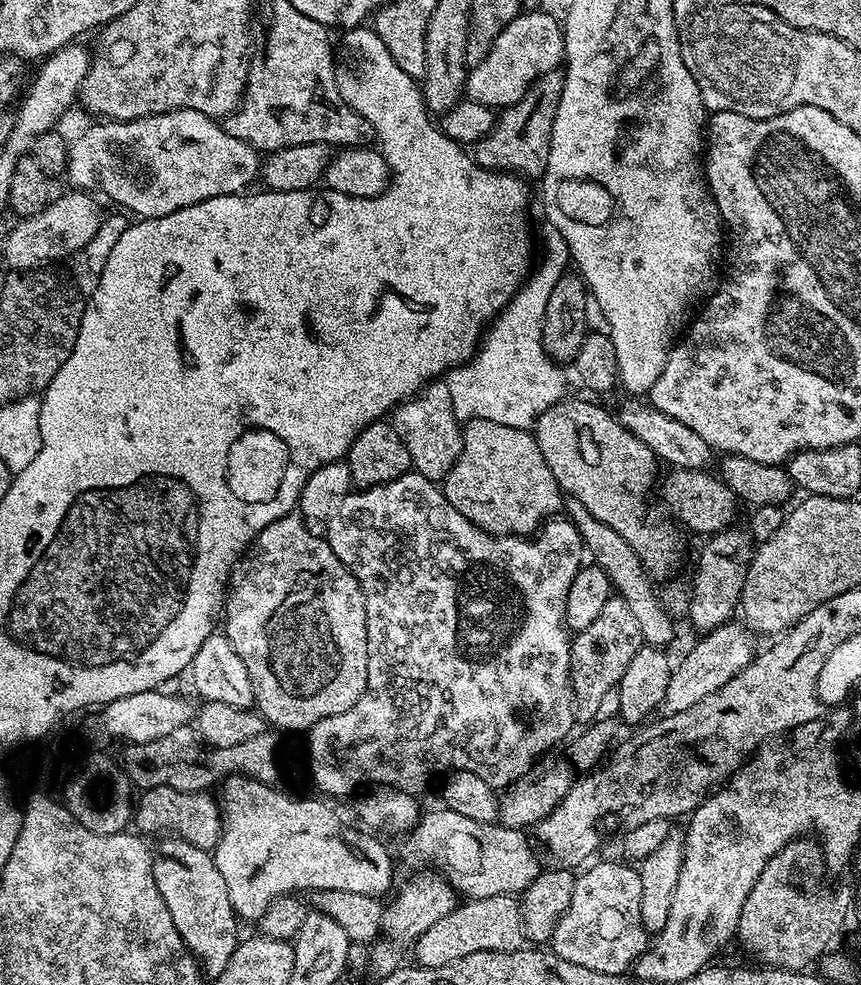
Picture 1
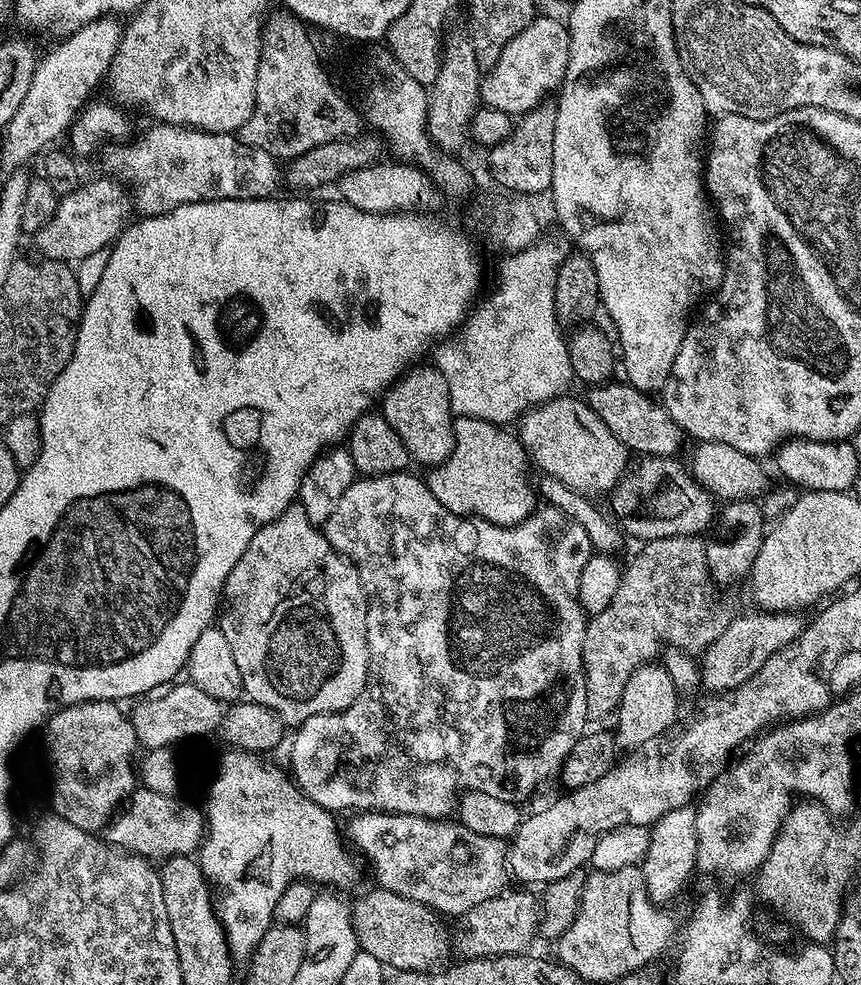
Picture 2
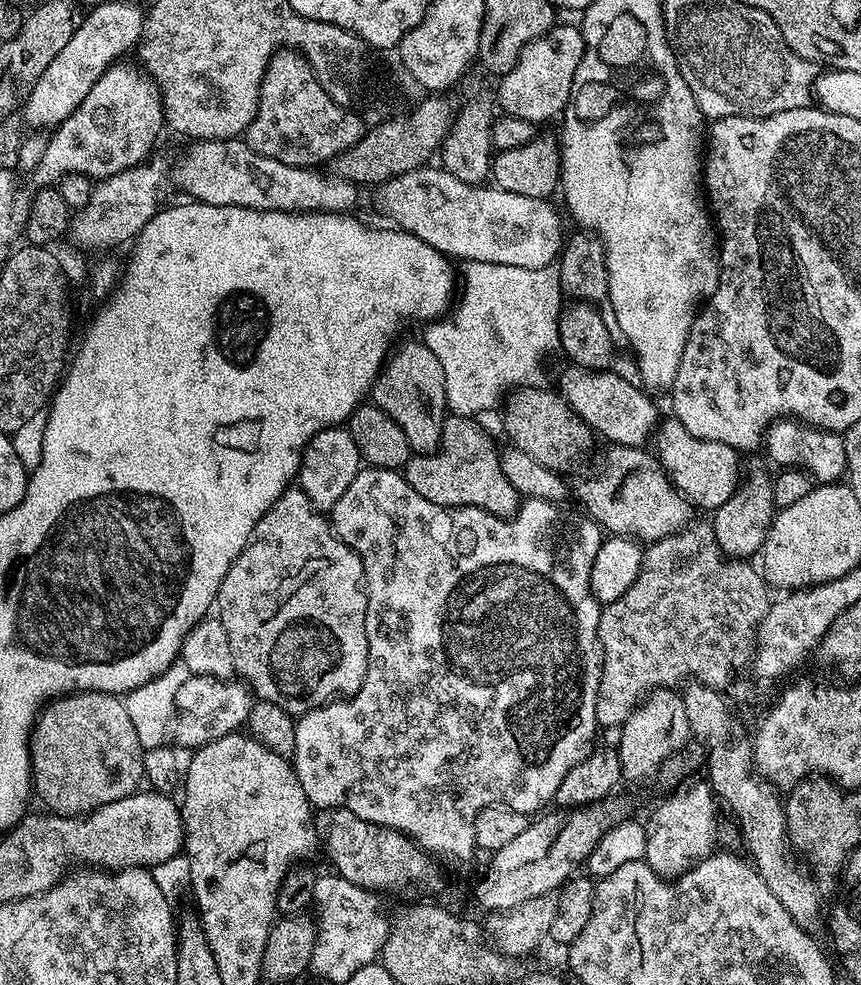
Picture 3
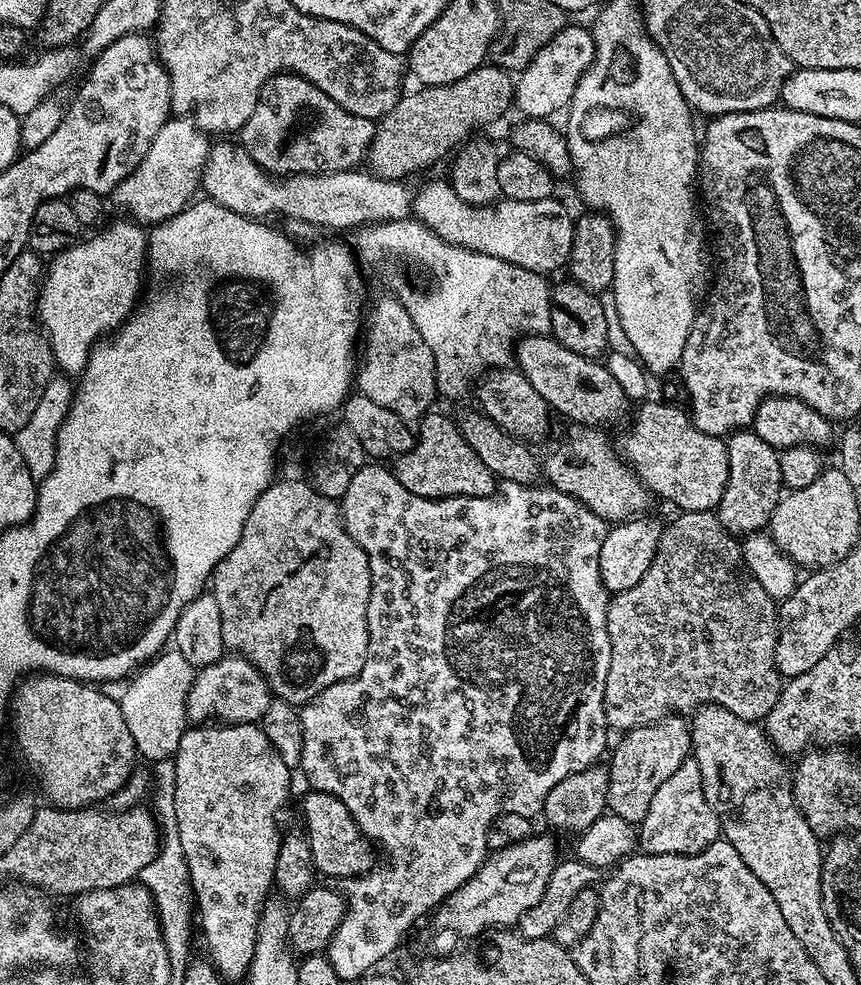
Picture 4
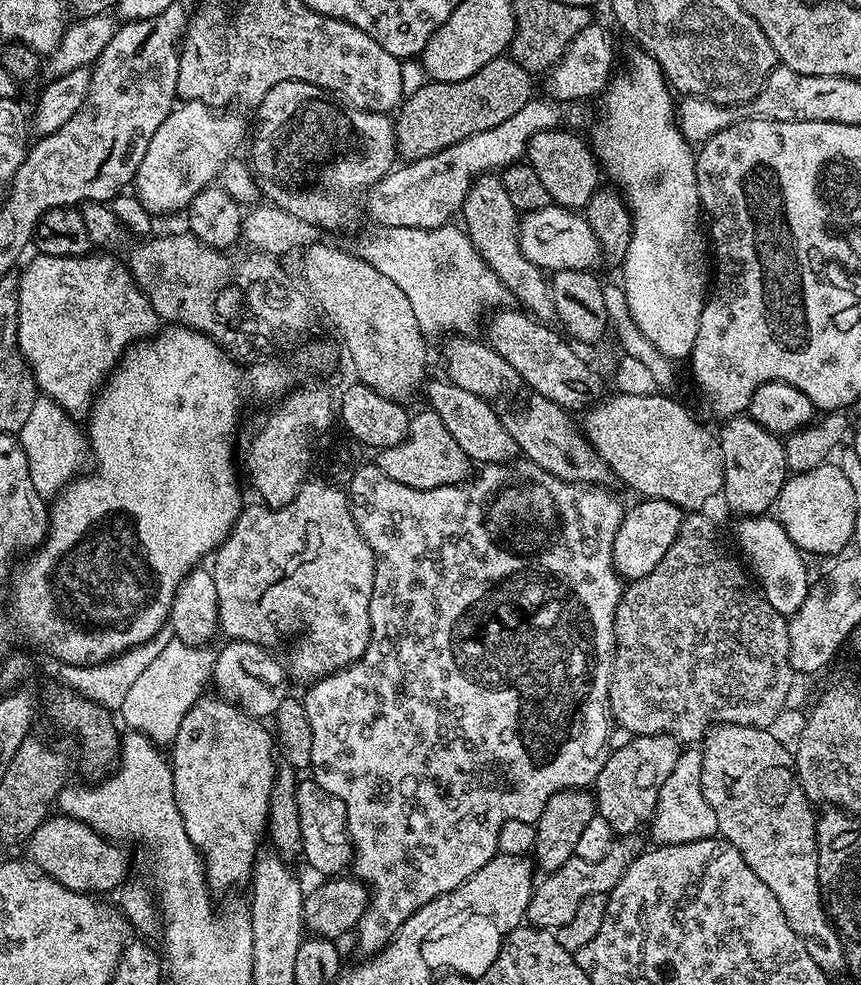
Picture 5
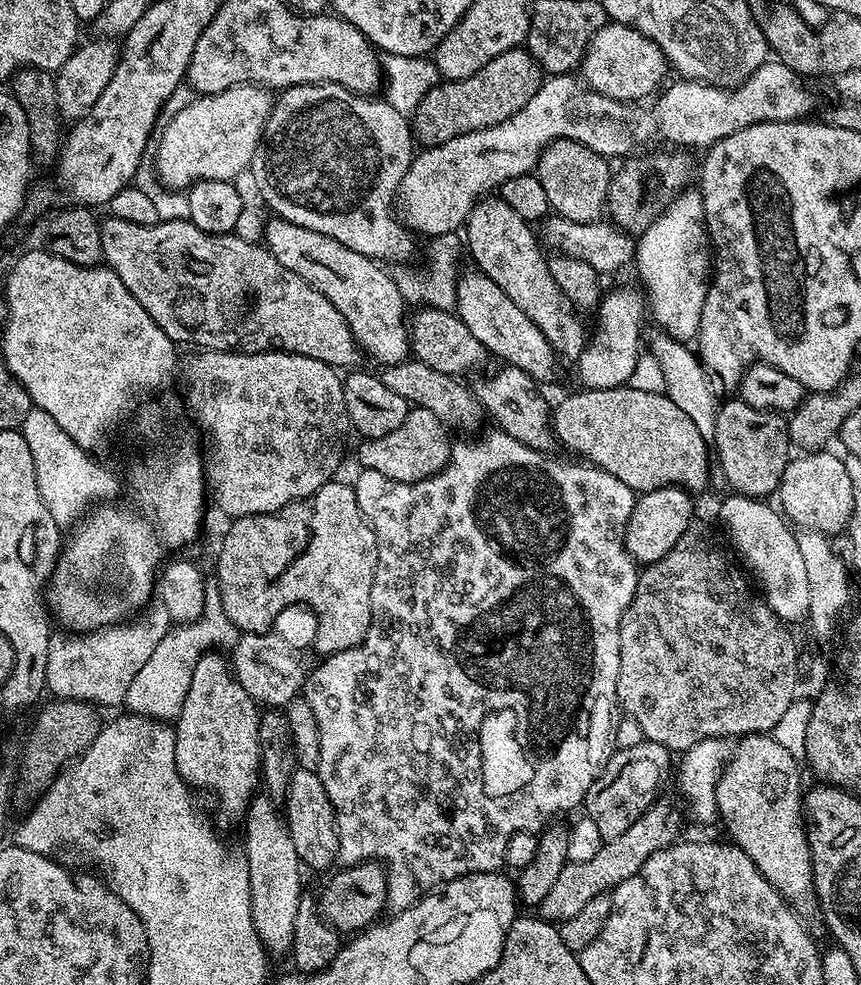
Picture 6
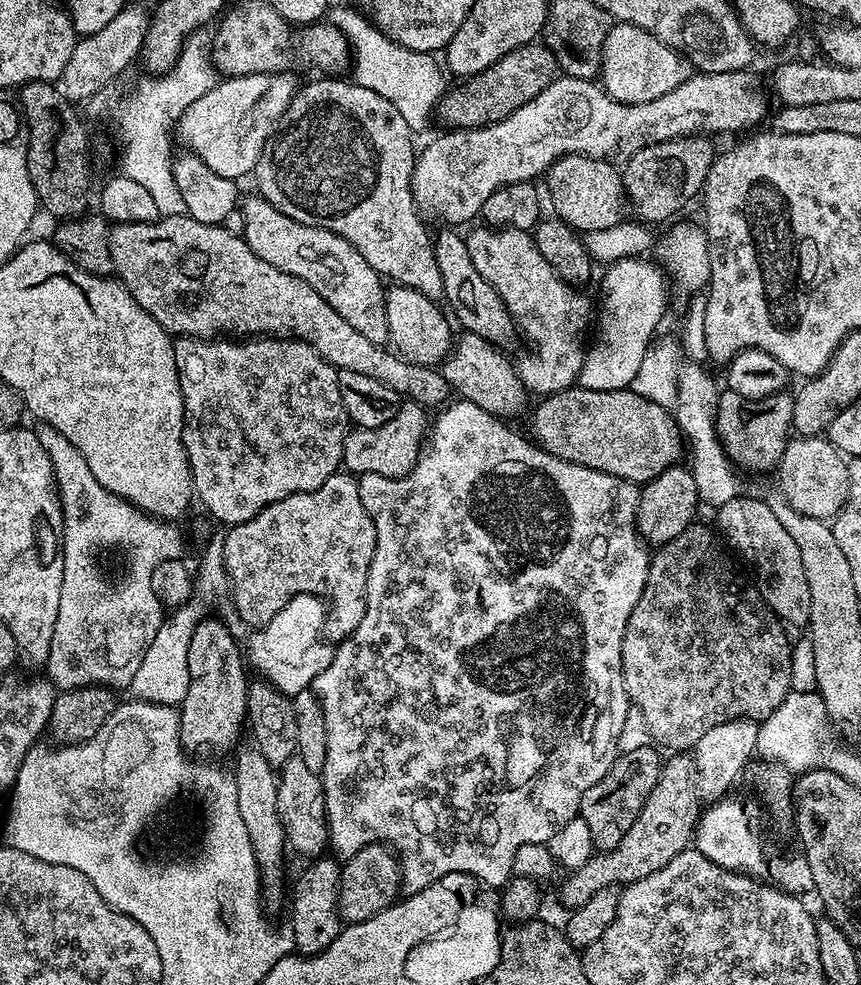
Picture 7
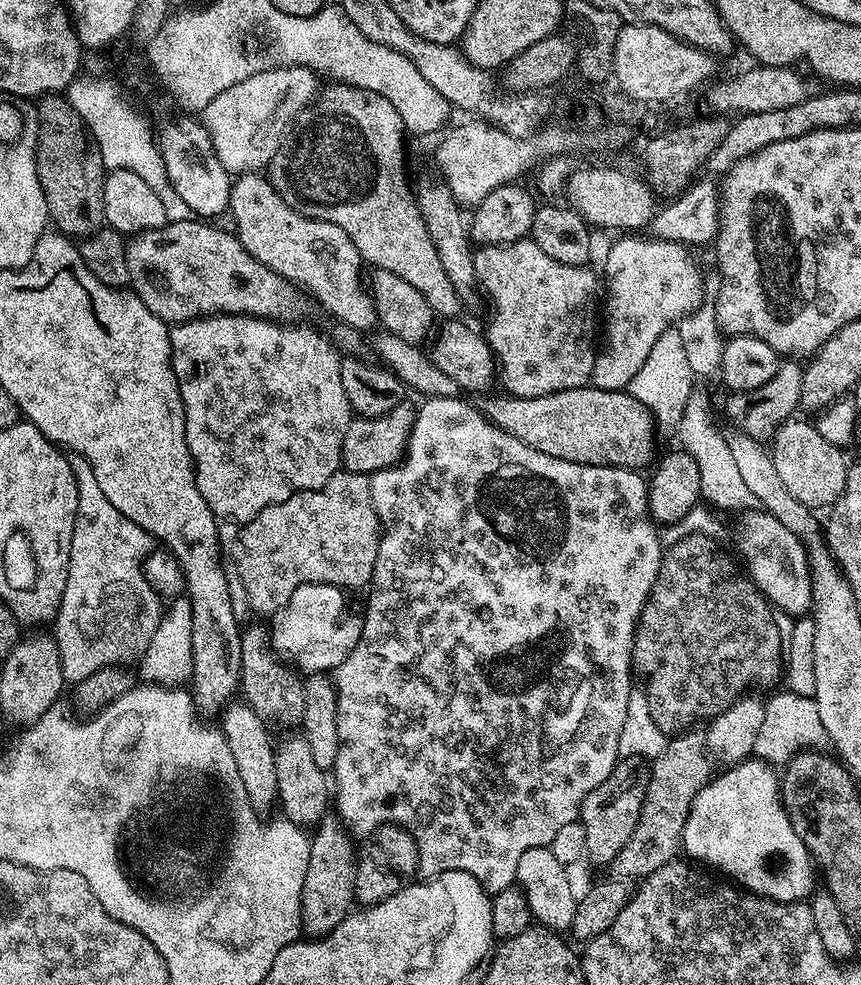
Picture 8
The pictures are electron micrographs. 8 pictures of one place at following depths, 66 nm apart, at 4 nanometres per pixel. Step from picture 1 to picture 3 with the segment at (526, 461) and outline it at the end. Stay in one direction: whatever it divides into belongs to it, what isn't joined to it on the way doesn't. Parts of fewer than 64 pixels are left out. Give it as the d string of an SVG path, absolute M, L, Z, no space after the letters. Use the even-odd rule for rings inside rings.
M445 415L440 447L434 452L422 452L413 455L412 459L404 465L402 475L405 482L422 498L434 502L438 506L447 508L481 508L495 516L509 517L515 513L522 503L522 496L516 492L514 486L507 481L500 465L500 452L496 444L476 425L477 421L470 416Z

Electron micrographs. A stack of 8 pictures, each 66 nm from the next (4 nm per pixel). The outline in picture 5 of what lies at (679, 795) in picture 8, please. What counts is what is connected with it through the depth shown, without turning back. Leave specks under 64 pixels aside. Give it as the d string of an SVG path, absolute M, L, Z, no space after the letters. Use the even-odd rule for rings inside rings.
M624 834L613 839L610 850L606 850L606 854L598 858L598 862L586 862L586 858L578 858L575 855L563 862L554 874L556 884L537 885L536 893L525 912L527 923L531 927L553 931L570 922L583 898L596 893L607 895L614 886L618 886L622 874L626 874L626 870L635 862L637 856L645 851L646 843L644 844L642 837L645 840L640 834Z

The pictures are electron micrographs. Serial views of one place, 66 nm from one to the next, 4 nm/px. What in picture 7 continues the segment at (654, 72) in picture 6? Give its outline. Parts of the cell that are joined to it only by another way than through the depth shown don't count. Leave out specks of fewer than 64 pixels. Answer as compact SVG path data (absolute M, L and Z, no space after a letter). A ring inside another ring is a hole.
M613 23L600 59L599 79L604 91L623 104L654 102L662 94L670 94L674 86L682 86L694 69L683 54L662 42L652 32L642 30L633 24Z

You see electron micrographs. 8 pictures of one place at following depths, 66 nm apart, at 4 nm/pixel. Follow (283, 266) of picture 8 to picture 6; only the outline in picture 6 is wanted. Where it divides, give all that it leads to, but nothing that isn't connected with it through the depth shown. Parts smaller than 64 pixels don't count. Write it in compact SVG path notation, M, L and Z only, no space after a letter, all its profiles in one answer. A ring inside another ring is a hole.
M269 219L264 228L262 240L268 251L274 254L274 258L278 258L278 262L282 262L282 266L286 266L286 270L294 270L299 276L306 278L306 282L310 282L310 286L314 286L314 290L318 290L324 295L336 307L338 314L342 314L342 318L346 318L365 357L373 356L380 366L401 364L404 360L409 359L409 321L406 319L406 312L404 316L406 301L399 293L394 276L384 269L387 267L381 266L368 256L358 254L358 250L350 250L350 246L342 246L342 242L334 242L334 238L326 238L326 234L306 230L302 226L292 224L289 220Z

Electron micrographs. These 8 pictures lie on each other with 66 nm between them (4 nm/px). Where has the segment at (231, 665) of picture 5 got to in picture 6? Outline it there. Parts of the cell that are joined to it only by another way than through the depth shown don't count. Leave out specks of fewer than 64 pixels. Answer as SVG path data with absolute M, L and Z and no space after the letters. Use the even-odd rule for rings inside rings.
M291 604L283 608L270 621L266 632L246 632L230 649L232 675L260 706L286 706L301 695L306 667L304 659L316 642L316 615L303 604Z

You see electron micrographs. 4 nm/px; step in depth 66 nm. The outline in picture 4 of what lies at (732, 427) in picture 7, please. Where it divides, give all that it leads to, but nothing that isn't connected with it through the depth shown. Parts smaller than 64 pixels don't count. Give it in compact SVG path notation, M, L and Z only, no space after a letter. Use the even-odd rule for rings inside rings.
M751 430L731 433L726 443L728 477L720 504L714 509L716 517L724 529L737 538L763 533L771 525L776 503L782 495L780 452L772 448L770 442L762 442L762 438L758 438L758 434Z

